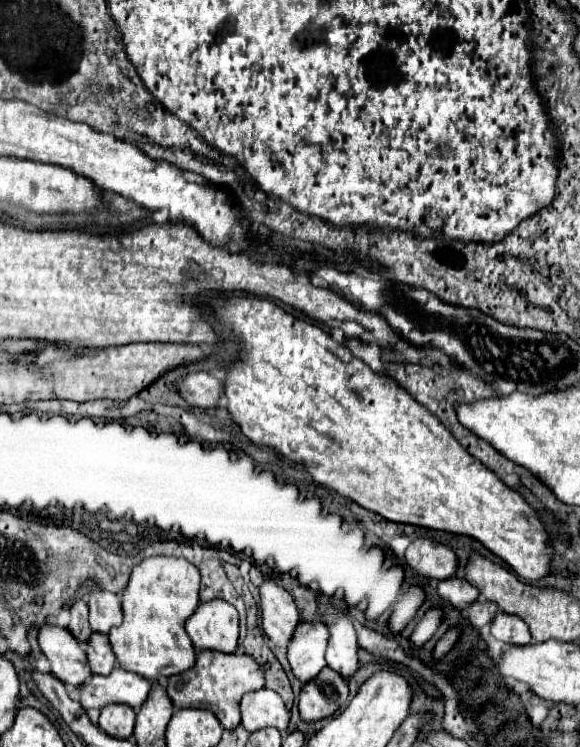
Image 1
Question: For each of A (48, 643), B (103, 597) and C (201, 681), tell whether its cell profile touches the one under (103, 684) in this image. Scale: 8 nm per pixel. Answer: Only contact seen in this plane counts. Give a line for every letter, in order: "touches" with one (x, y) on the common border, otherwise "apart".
A: touches (83, 682)
B: apart
C: apart

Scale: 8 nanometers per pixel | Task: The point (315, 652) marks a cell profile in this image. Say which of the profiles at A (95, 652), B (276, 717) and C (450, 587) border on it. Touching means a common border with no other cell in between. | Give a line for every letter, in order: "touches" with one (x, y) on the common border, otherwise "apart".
A: apart
B: apart
C: apart

